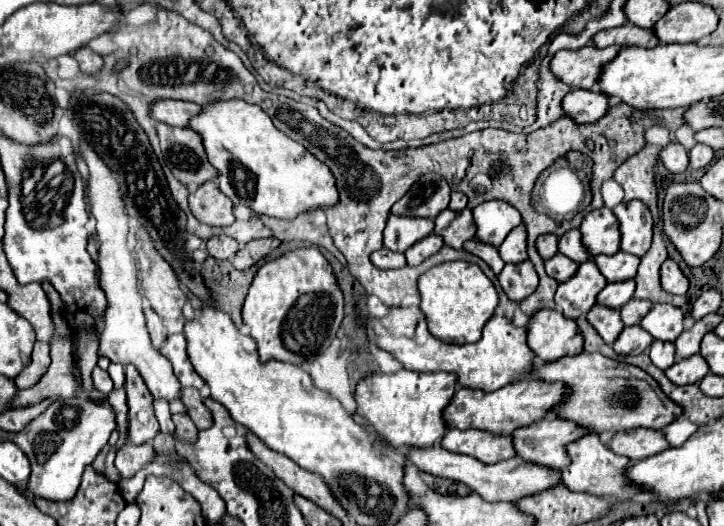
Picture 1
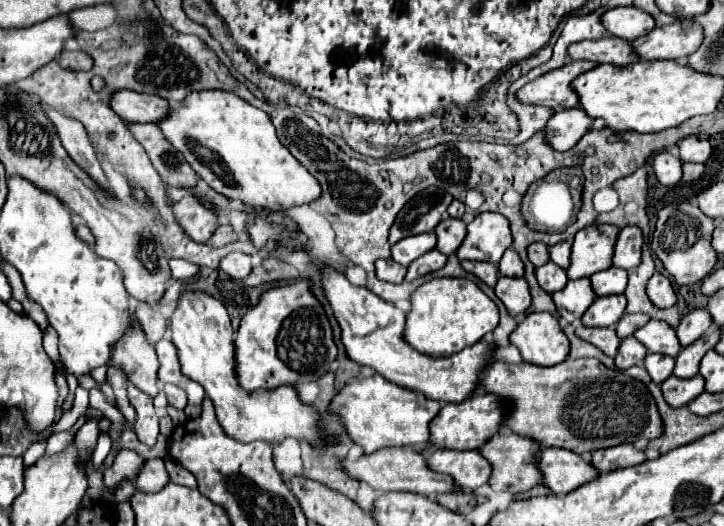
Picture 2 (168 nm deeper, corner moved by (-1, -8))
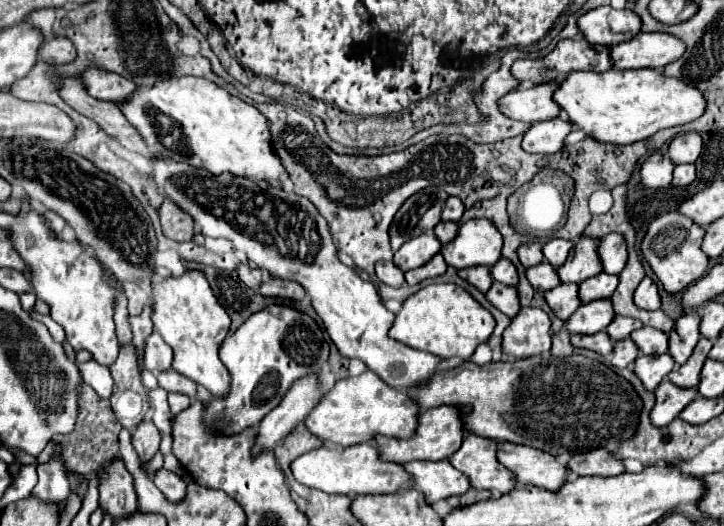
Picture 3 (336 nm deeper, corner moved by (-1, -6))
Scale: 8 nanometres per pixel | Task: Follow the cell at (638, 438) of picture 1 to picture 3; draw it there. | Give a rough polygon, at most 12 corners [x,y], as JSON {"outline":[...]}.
{"outline":[[603,449],[573,455],[567,469],[579,477],[613,477],[625,471]]}

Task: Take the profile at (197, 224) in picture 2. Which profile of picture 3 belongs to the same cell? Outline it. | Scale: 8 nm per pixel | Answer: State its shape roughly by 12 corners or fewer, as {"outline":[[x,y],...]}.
{"outline":[[173,201],[159,207],[163,235],[173,241],[193,239],[193,221]]}

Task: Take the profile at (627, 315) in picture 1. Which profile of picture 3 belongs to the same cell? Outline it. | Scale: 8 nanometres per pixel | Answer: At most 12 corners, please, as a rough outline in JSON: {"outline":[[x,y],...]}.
{"outline":[[615,317],[605,333],[611,341],[631,335],[641,323],[631,317]]}

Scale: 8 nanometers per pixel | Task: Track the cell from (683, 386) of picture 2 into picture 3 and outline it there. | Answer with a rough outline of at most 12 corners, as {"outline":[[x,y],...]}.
{"outline":[[669,379],[655,389],[651,425],[669,425],[695,397]]}

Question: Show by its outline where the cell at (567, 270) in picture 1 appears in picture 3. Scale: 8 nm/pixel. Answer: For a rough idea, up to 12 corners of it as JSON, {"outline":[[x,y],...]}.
{"outline":[[539,263],[525,271],[539,293],[561,283],[555,269]]}

